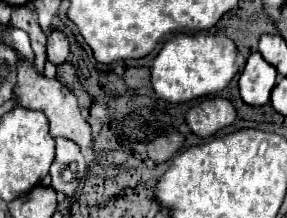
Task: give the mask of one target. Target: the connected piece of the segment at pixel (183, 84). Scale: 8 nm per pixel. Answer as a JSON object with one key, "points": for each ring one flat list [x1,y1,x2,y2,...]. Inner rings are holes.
{"points":[[176,34,164,42,152,64,152,88,166,102,188,102,220,92,238,72,236,44,222,34]]}

